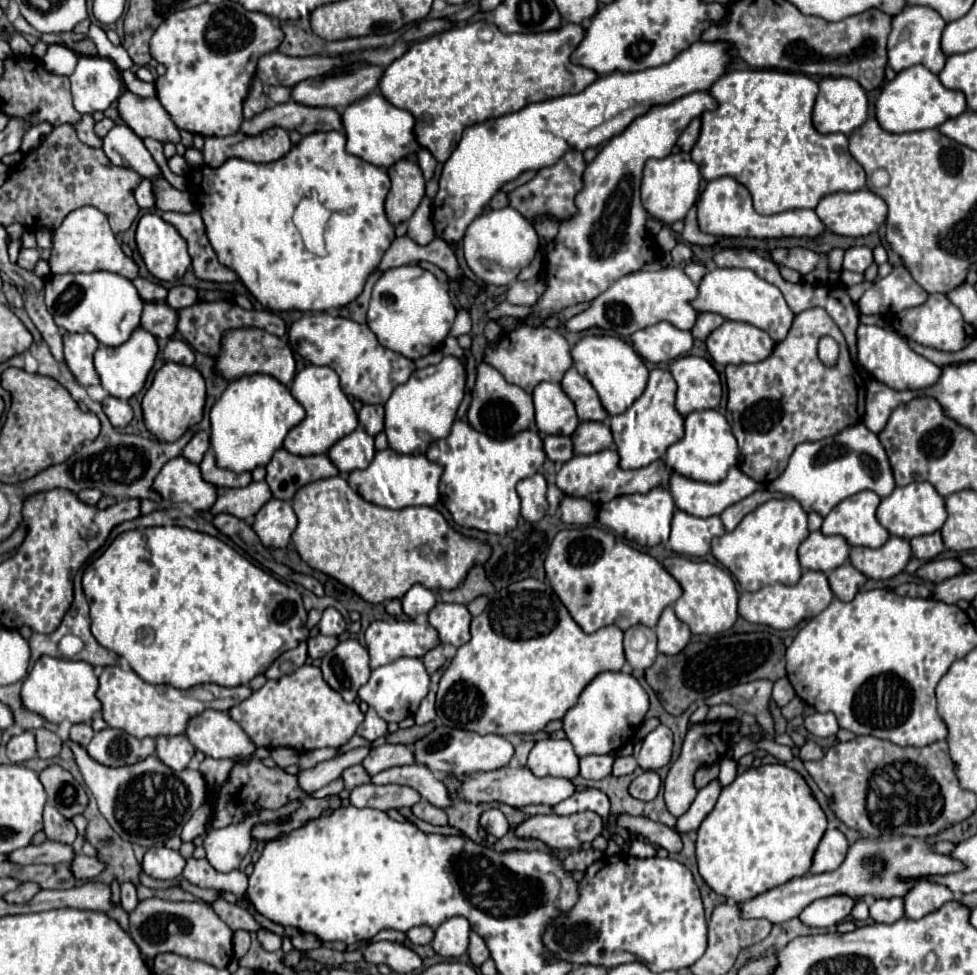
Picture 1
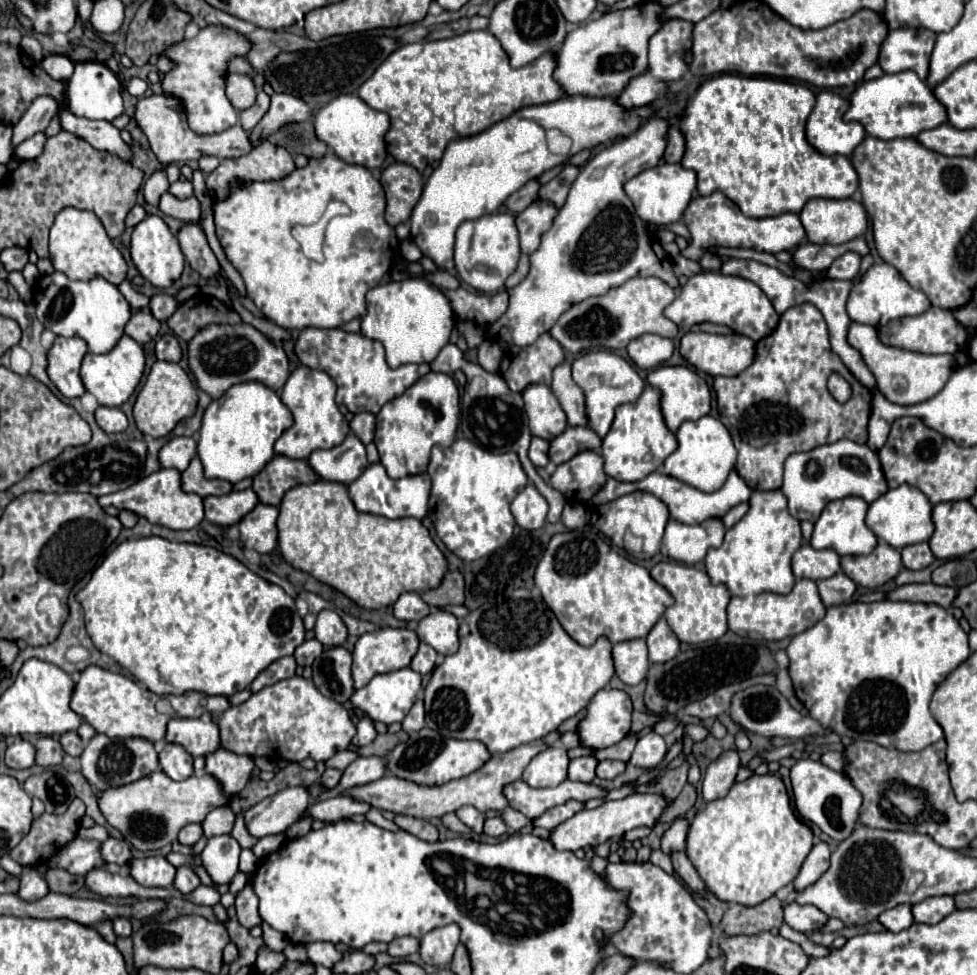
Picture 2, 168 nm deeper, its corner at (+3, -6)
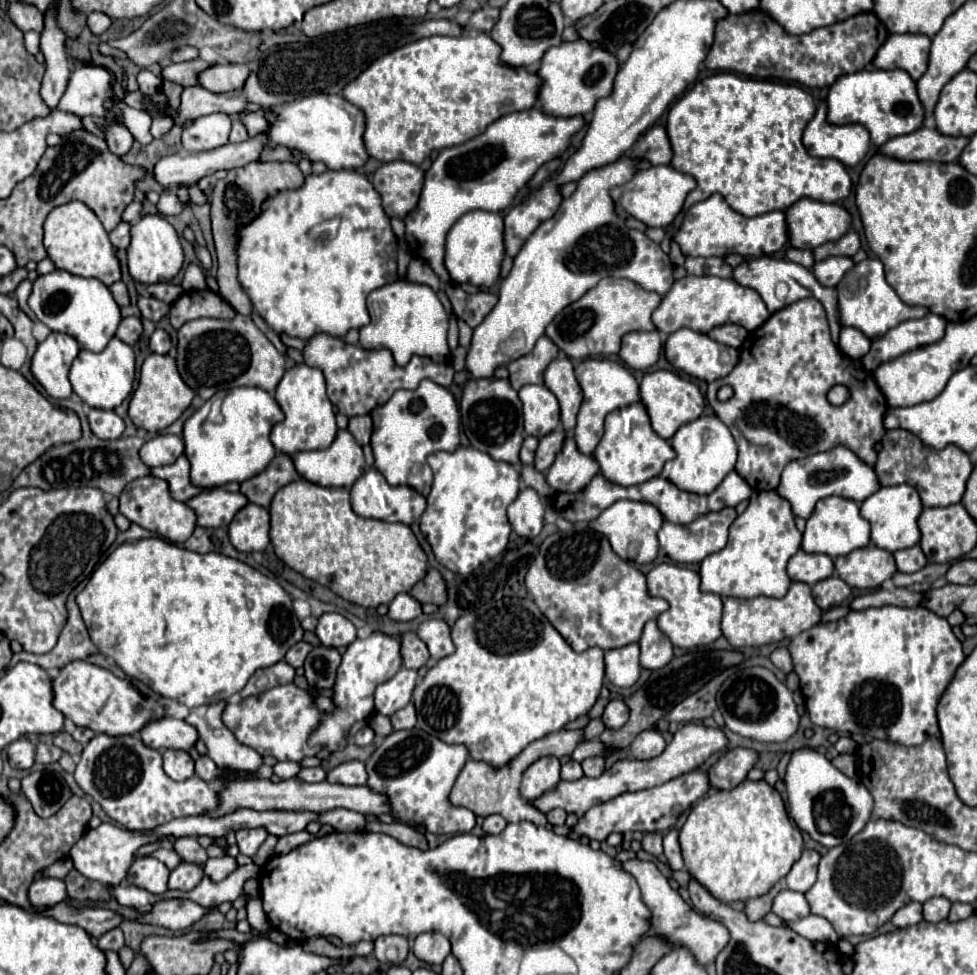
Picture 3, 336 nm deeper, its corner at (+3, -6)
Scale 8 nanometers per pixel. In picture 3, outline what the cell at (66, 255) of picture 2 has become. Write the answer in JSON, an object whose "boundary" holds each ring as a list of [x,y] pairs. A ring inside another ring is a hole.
{"boundary":[[[70,201],[50,211],[44,221],[44,247],[54,265],[72,275],[96,277],[108,287],[120,279],[120,263],[116,259],[108,233],[96,213],[82,201]]]}

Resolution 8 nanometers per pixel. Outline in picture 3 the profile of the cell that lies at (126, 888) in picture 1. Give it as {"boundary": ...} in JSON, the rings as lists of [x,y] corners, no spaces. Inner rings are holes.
{"boundary":[[[116,927],[108,933],[104,933],[100,939],[98,939],[98,949],[100,951],[118,951],[120,947],[124,947],[124,937],[122,937],[122,931]]]}

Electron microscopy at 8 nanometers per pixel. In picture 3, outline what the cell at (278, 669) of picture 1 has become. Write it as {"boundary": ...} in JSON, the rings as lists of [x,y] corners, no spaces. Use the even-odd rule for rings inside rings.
{"boundary":[[[278,661],[276,665],[258,669],[246,683],[246,687],[240,691],[240,697],[250,697],[250,695],[260,695],[272,687],[292,683],[294,679],[294,669],[286,661]]]}

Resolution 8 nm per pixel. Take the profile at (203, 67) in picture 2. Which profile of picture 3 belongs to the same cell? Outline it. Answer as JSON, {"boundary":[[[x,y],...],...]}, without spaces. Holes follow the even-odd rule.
{"boundary":[[[212,113],[206,117],[198,117],[192,127],[182,133],[182,147],[188,153],[210,151],[228,143],[230,135],[230,119],[222,113]]]}

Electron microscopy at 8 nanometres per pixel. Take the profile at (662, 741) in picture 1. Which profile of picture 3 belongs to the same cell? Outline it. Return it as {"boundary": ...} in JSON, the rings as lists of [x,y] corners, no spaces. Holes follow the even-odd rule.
{"boundary":[[[642,731],[630,745],[630,751],[636,759],[652,759],[652,757],[658,757],[662,751],[664,751],[666,743],[664,743],[664,737],[658,733],[658,731]]]}

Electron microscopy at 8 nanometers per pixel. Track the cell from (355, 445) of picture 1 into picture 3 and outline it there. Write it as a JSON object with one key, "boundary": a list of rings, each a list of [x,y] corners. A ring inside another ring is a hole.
{"boundary":[[[340,429],[336,433],[336,439],[332,441],[330,447],[318,449],[318,451],[298,451],[290,455],[290,459],[300,477],[322,487],[350,487],[364,473],[364,467],[366,467],[362,447],[354,441],[354,437],[346,429]]]}

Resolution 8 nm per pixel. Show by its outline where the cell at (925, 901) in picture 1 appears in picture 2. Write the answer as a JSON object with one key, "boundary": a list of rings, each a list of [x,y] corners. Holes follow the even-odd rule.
{"boundary":[[[940,895],[940,897],[932,897],[932,899],[924,899],[916,905],[912,905],[912,915],[916,923],[928,923],[934,925],[938,921],[942,921],[946,915],[950,915],[954,911],[954,897],[950,895]]]}

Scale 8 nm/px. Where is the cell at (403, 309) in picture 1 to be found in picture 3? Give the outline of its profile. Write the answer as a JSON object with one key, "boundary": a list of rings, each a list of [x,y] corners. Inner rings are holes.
{"boundary":[[[394,281],[368,295],[368,311],[372,321],[360,329],[360,347],[364,349],[388,349],[398,365],[406,365],[412,355],[430,357],[436,363],[450,359],[450,347],[446,341],[448,315],[438,295],[420,283]]]}

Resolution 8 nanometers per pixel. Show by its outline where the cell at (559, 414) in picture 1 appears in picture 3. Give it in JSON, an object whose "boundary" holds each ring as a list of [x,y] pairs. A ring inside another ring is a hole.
{"boundary":[[[528,385],[518,391],[524,413],[524,429],[532,437],[544,437],[560,425],[560,407],[550,389]]]}

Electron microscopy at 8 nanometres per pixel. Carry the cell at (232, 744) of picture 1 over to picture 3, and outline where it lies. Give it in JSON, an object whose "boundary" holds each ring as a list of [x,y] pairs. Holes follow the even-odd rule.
{"boundary":[[[162,717],[148,721],[140,729],[140,739],[146,747],[152,749],[182,749],[188,751],[196,739],[198,731],[188,725],[186,721],[174,719],[174,717]]]}

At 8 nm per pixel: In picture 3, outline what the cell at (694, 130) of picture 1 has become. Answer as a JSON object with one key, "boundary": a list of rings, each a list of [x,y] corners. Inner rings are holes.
{"boundary":[[[654,125],[650,127],[644,137],[636,143],[636,147],[630,151],[632,159],[650,161],[650,165],[668,165],[672,159],[672,147],[668,143],[668,135],[664,127]]]}

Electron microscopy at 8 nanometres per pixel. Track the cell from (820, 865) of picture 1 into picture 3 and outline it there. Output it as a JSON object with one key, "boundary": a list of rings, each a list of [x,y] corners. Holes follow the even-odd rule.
{"boundary":[[[804,849],[802,857],[792,865],[790,873],[786,875],[786,887],[792,889],[792,891],[806,893],[816,881],[818,861],[820,861],[820,855],[816,851]]]}

